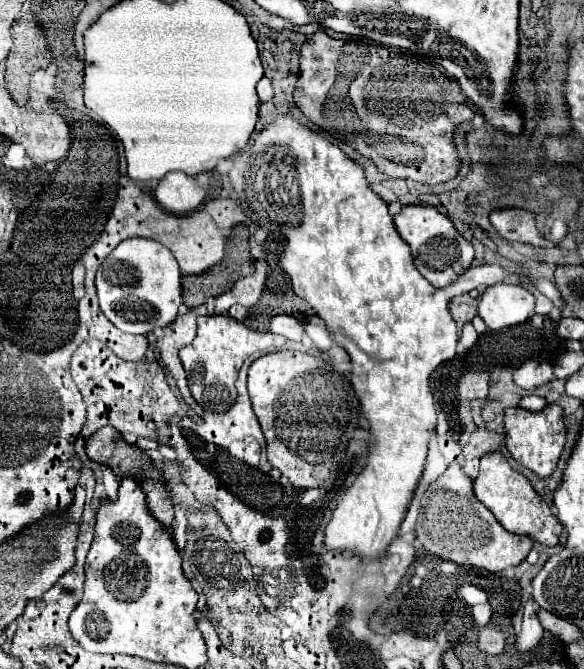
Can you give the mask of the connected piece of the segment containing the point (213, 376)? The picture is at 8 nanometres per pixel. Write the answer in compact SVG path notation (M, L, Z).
M217 315L217 317L197 317L197 337L179 351L179 357L183 361L183 367L187 371L187 381L193 397L199 405L203 405L209 411L227 411L235 399L237 399L237 373L243 365L243 361L253 351L277 351L283 345L281 337L273 337L271 333L257 333L249 327L245 327L241 321L229 317L229 315Z

